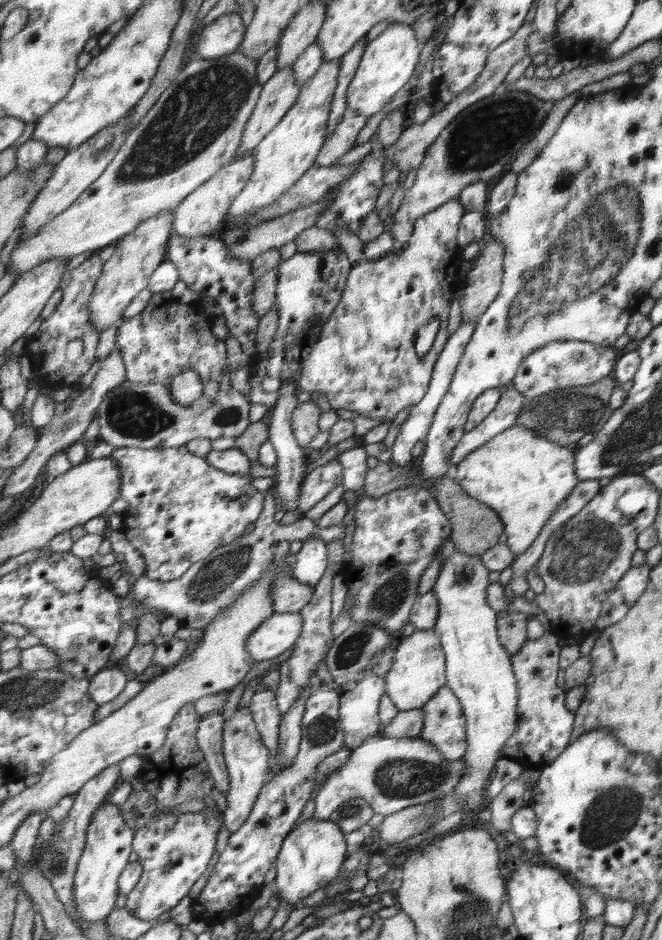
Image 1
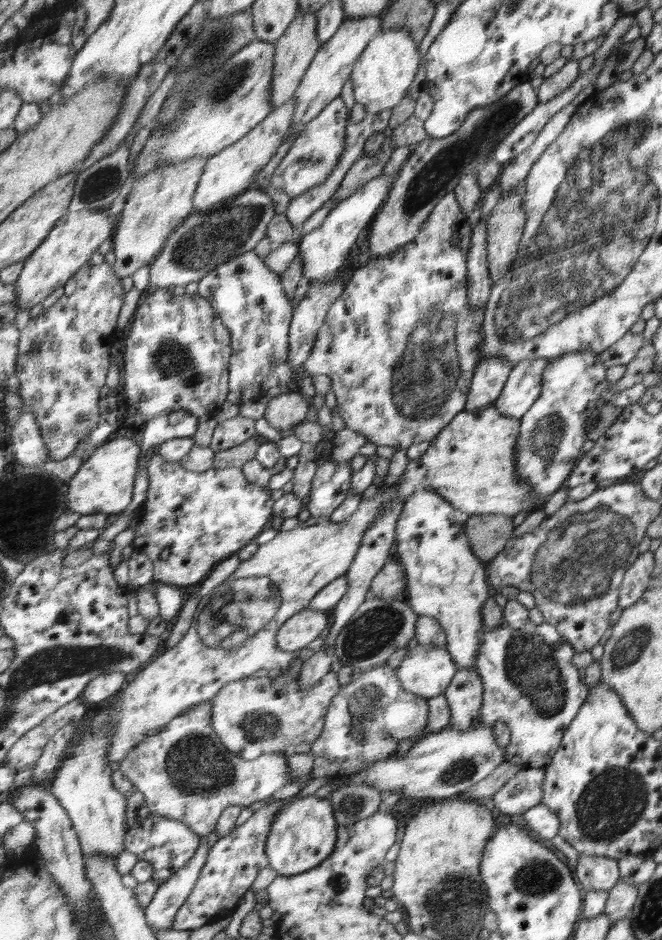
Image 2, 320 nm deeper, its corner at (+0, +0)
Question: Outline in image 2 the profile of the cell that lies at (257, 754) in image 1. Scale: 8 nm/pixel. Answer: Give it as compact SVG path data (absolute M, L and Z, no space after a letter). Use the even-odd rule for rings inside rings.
M301 659L291 662L292 668L277 678L247 677L230 682L211 700L211 723L223 748L244 760L254 760L264 754L281 752L288 757L294 747L302 742L313 743L321 736L322 724L326 724L327 710L340 690L336 674L330 672L312 688L302 691L298 675L302 669Z

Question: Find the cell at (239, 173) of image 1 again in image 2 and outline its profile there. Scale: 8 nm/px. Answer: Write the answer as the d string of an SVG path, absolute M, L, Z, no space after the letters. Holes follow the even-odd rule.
M294 97L290 98L290 101L286 104L280 105L277 109L274 109L274 112L268 114L268 117L264 118L264 121L260 122L246 137L240 138L234 145L227 146L226 149L222 149L207 160L195 194L195 211L206 210L214 202L236 196L254 182L254 176L270 162L274 152L282 144L282 138L288 132L288 126L291 126L292 115L295 114L296 108L296 100L294 100Z

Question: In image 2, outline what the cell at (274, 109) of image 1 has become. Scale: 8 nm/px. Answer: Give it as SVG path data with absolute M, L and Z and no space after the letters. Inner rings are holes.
M297 13L286 32L275 42L275 69L271 88L273 110L286 104L295 96L296 90L303 81L304 73L311 67L315 55L322 48L317 34L317 16L314 13Z

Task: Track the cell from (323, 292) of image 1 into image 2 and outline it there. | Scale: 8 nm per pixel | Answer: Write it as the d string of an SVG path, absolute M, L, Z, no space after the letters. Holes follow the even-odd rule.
M396 171L390 175L378 175L354 192L348 199L338 203L320 227L308 234L303 234L298 242L298 257L303 262L303 276L308 278L310 287L336 279L336 272L350 254L358 234L362 232L362 228L368 222L374 220L374 217L378 214L378 208L383 207L383 204L387 201L397 178L398 172Z

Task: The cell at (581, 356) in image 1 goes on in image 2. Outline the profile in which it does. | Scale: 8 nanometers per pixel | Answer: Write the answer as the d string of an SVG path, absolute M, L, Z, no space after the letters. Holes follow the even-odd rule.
M590 351L569 352L554 358L551 364L544 370L544 385L541 396L535 404L527 410L522 418L519 418L520 428L515 444L515 474L519 478L525 478L535 488L535 502L543 508L546 502L552 502L553 494L560 494L564 490L565 482L574 472L579 460L588 454L584 446L588 446L589 434L588 422L591 414L605 404L608 395L612 392L612 385L607 381L607 367L598 358L597 354Z

